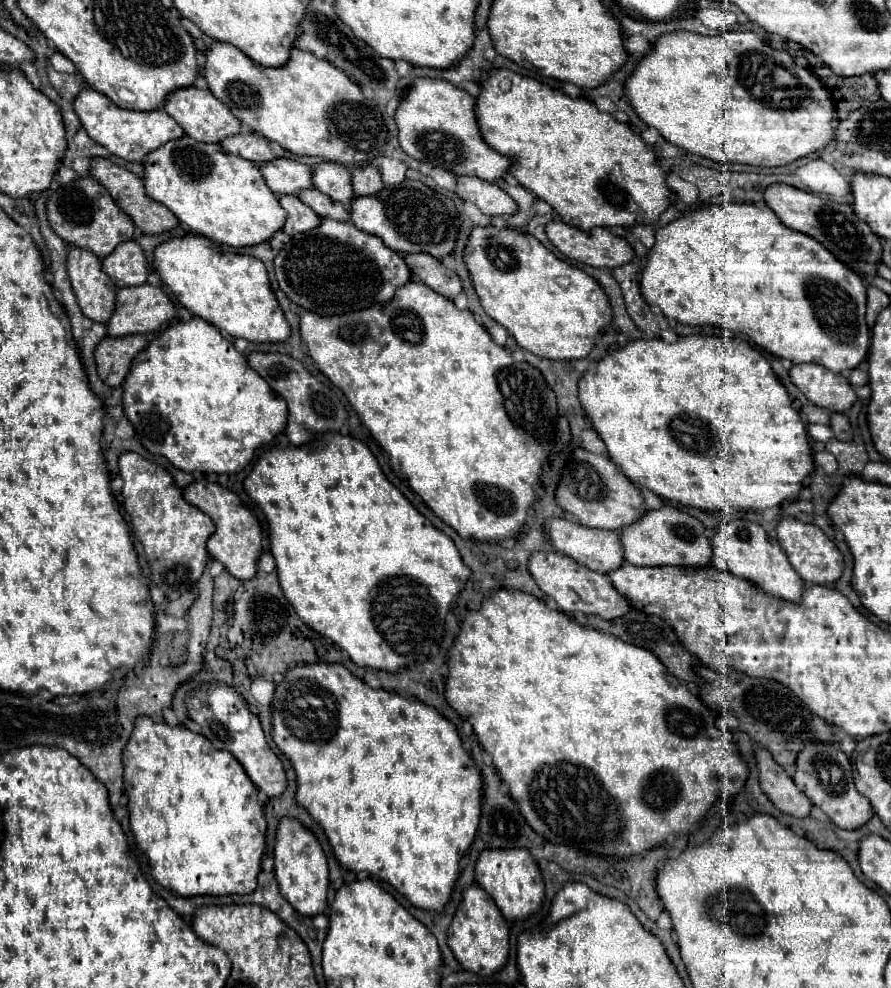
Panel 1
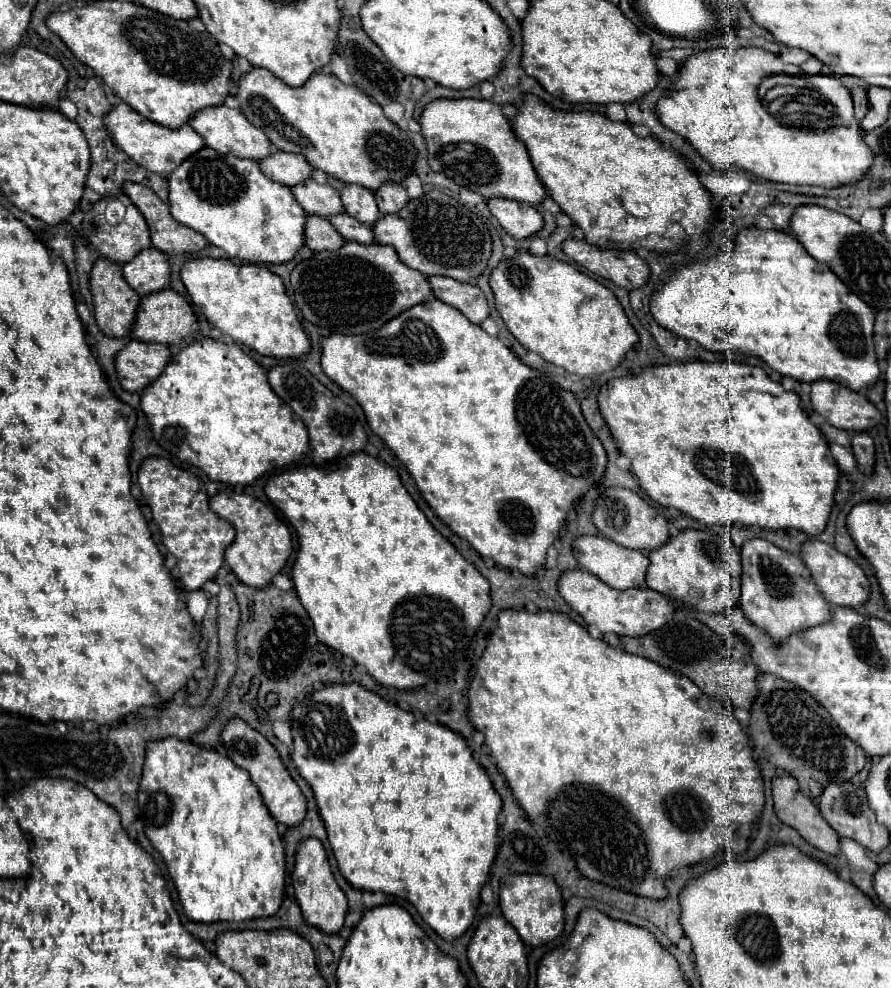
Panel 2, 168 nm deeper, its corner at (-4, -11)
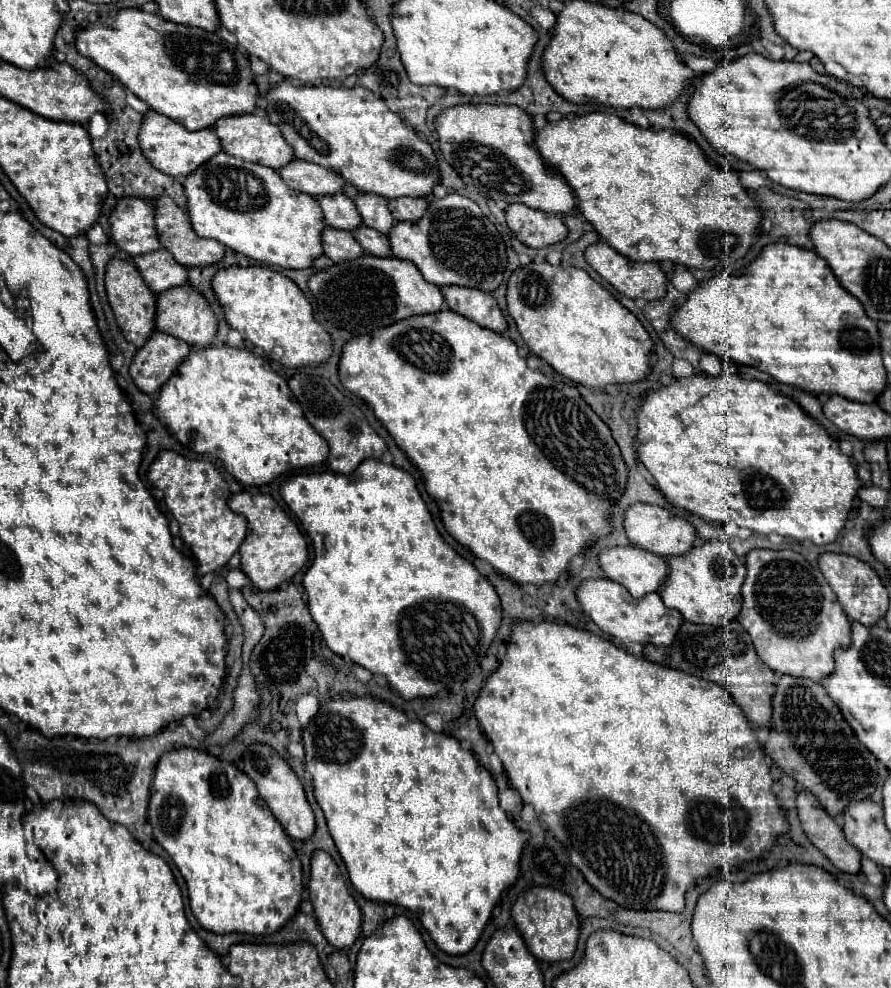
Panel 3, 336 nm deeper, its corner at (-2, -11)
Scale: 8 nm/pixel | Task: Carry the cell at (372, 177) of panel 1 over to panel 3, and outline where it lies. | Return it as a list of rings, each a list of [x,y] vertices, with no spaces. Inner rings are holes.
[[[406,196],[406,198],[392,198],[392,200],[388,200],[388,208],[390,208],[390,212],[392,212],[392,216],[396,220],[410,220],[410,222],[414,222],[414,220],[418,220],[426,212],[428,202],[426,202],[426,198],[410,198],[410,196]]]

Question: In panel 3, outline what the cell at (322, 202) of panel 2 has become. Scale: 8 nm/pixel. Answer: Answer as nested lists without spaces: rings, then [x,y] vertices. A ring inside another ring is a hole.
[[[338,192],[334,196],[320,196],[320,198],[316,198],[316,202],[322,208],[326,226],[340,228],[340,230],[350,230],[350,228],[354,230],[362,224],[354,202],[350,198],[346,198],[342,192]]]

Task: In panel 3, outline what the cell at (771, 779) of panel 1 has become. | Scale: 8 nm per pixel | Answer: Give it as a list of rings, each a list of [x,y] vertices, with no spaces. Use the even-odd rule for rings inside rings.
[[[798,792],[796,810],[806,838],[842,872],[860,872],[860,852],[844,838],[840,824],[826,814],[810,792]]]

